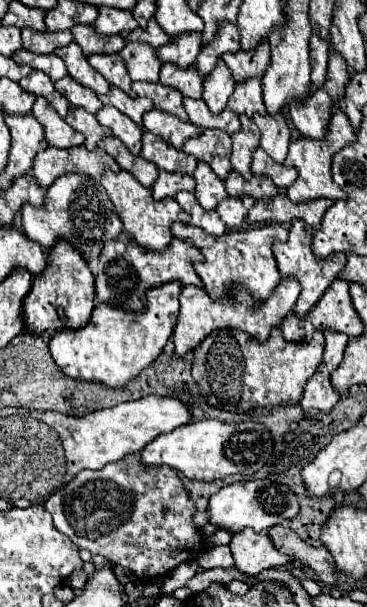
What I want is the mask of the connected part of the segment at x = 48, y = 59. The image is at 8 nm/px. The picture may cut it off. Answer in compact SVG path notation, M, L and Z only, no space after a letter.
M19 48L17 56L19 56L19 60L23 64L29 64L29 66L33 66L37 70L43 70L53 82L57 82L63 76L67 76L65 62L55 54L33 54L33 52L25 50L25 48Z

